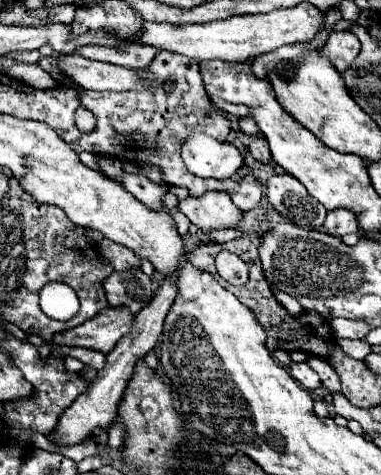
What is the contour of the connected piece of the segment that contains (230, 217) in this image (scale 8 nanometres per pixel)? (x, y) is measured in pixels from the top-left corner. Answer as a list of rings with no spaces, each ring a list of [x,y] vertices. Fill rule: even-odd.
[[[209,191],[203,197],[187,197],[179,201],[179,211],[199,229],[237,229],[243,213],[225,191]]]

